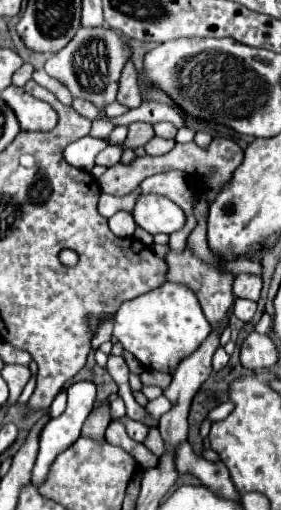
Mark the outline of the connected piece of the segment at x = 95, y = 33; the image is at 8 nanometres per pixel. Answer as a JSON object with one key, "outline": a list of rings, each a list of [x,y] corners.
{"outline":[[[79,28],[75,38],[57,54],[51,54],[45,62],[45,72],[57,80],[61,80],[73,98],[85,98],[97,106],[99,114],[103,112],[105,104],[116,101],[119,76],[125,60],[131,58],[131,50],[127,40],[111,32],[109,28]]]}

